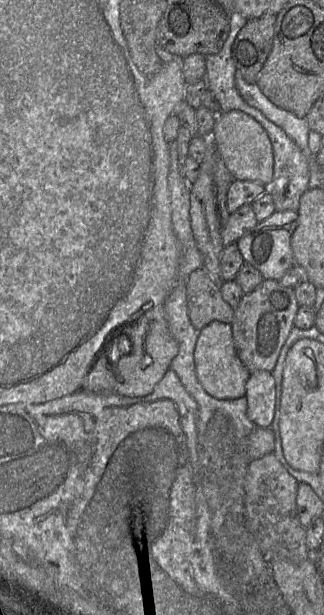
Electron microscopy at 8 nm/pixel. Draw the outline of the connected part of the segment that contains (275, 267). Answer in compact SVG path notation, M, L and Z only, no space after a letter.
M275 211L268 219L240 238L236 243L246 263L260 271L265 280L278 280L294 265L291 237L298 226L298 212Z

